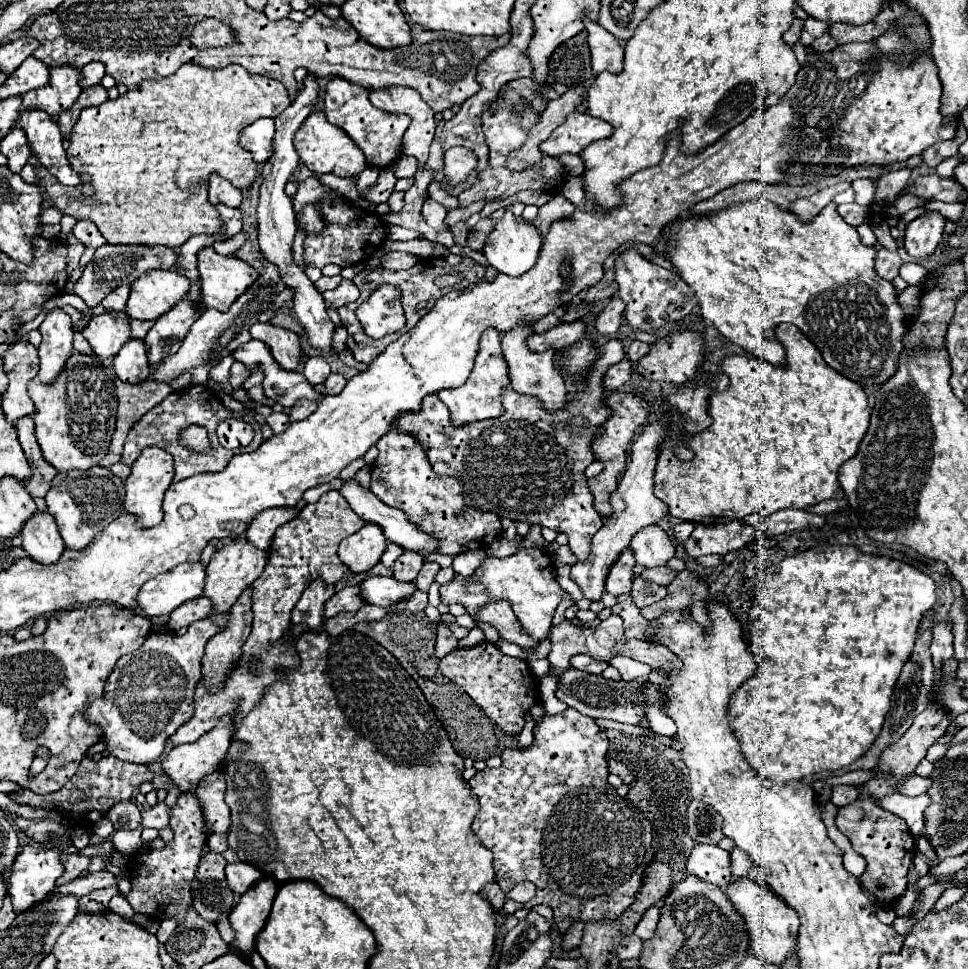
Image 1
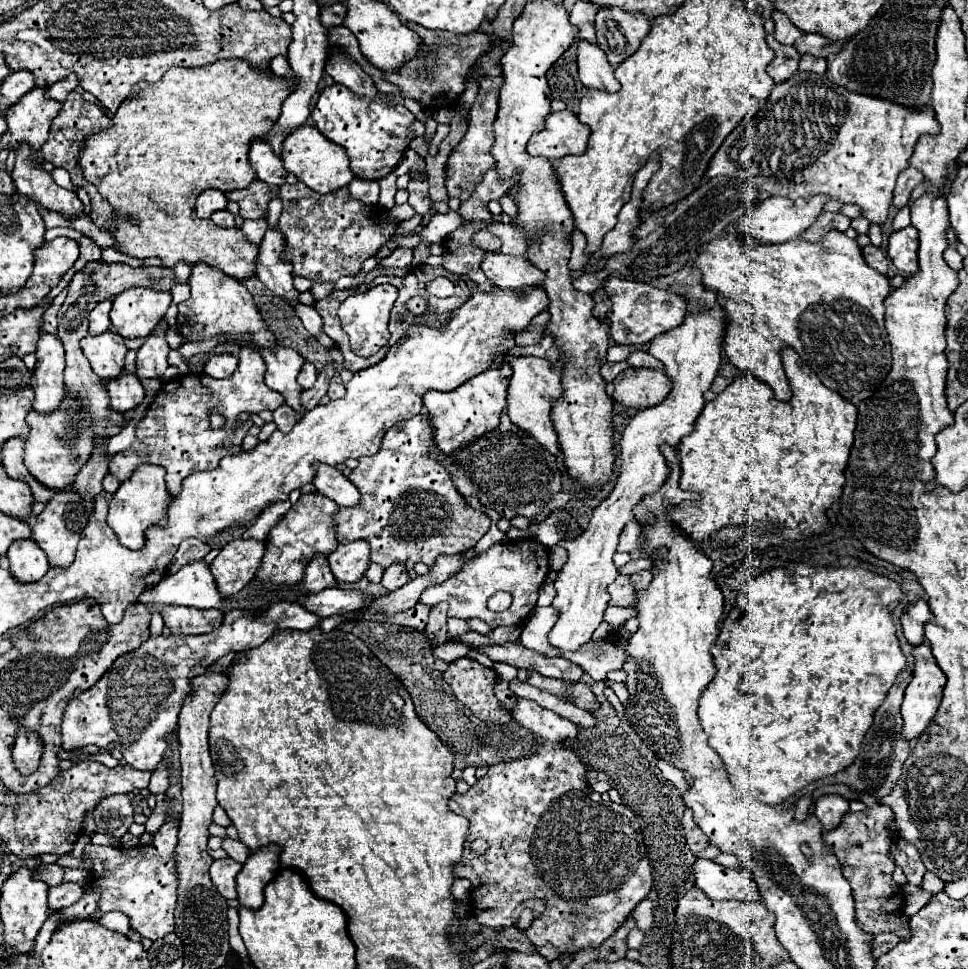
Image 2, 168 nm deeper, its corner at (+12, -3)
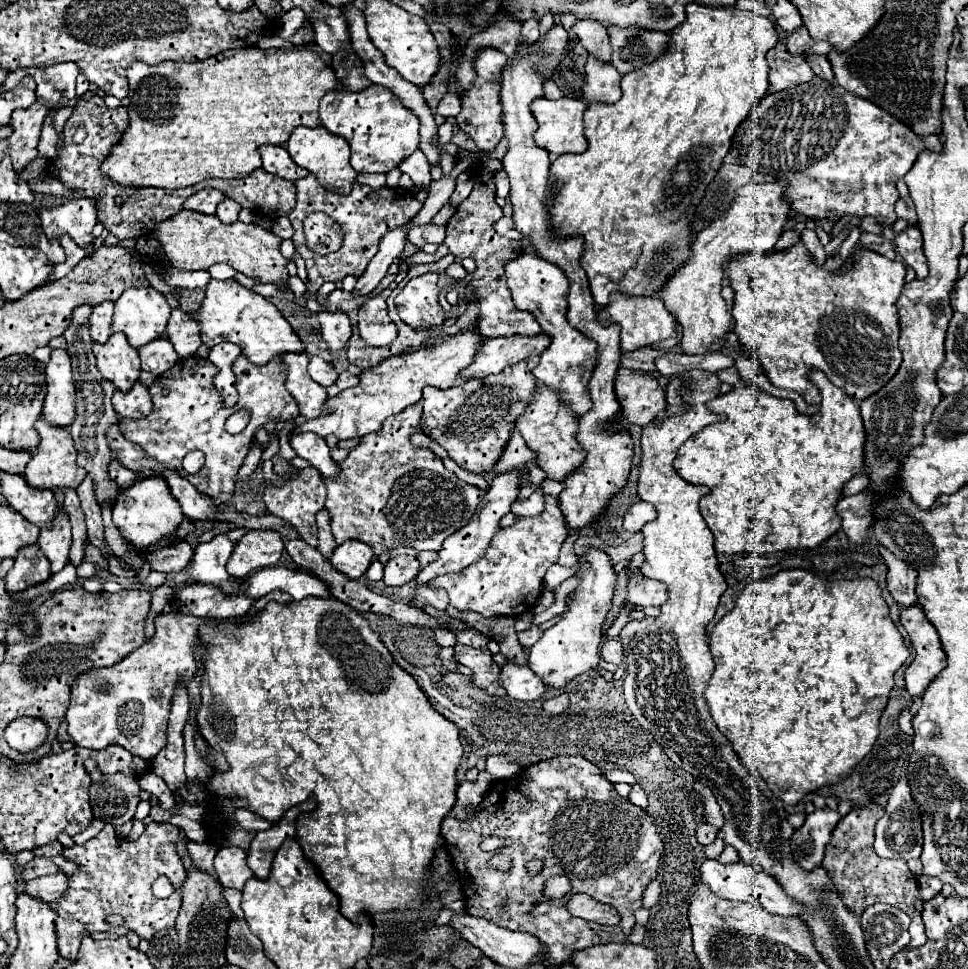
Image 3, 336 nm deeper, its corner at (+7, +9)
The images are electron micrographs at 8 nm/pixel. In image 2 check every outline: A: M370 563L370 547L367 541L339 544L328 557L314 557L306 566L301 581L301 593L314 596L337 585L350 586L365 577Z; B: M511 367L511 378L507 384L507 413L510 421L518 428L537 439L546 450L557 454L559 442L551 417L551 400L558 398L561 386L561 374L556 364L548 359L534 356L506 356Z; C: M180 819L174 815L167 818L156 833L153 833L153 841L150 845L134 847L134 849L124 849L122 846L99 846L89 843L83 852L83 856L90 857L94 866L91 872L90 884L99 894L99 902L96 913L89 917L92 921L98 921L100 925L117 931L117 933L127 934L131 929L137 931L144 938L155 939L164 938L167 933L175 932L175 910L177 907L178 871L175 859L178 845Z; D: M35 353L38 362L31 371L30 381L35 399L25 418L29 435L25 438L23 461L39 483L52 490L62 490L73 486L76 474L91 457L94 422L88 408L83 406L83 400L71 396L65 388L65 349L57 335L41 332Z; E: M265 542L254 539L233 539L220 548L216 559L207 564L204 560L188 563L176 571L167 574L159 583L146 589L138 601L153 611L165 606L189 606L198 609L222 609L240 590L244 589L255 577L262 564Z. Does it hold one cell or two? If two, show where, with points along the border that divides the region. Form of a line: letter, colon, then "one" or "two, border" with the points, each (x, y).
A: two, border (327, 557), (326, 560), (330, 572), (338, 584)
B: one
C: two, border (98, 920), (107, 911), (119, 910), (126, 916), (131, 928)
D: two, border (66, 391), (59, 404), (50, 412), (41, 412), (33, 408)
E: two, border (209, 564), (209, 572), (213, 577), (217, 593), (223, 599), (228, 600)

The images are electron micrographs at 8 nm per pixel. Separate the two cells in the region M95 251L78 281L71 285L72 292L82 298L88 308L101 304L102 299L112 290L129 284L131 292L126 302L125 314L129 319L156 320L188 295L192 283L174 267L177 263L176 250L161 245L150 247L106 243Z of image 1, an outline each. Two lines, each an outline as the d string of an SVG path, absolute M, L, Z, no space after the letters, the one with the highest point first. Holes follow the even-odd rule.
M104 244L95 250L90 263L83 269L77 282L71 285L71 290L77 294L88 308L94 308L102 303L102 299L123 284L131 285L142 274L149 270L171 270L177 263L176 250L166 246L113 245Z
M175 267L149 270L131 282L125 314L129 319L156 320L187 297L191 284L189 278Z

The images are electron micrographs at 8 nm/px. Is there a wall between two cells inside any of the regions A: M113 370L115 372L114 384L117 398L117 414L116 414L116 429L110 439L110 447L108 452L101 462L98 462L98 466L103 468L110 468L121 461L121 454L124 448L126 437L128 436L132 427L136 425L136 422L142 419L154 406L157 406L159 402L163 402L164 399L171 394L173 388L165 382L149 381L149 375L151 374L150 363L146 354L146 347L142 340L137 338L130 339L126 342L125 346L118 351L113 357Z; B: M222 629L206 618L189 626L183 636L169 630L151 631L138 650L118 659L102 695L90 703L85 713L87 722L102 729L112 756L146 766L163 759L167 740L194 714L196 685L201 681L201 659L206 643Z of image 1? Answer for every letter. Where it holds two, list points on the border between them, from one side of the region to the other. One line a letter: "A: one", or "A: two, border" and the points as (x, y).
A: two, border (115, 377), (133, 384), (147, 380)
B: one

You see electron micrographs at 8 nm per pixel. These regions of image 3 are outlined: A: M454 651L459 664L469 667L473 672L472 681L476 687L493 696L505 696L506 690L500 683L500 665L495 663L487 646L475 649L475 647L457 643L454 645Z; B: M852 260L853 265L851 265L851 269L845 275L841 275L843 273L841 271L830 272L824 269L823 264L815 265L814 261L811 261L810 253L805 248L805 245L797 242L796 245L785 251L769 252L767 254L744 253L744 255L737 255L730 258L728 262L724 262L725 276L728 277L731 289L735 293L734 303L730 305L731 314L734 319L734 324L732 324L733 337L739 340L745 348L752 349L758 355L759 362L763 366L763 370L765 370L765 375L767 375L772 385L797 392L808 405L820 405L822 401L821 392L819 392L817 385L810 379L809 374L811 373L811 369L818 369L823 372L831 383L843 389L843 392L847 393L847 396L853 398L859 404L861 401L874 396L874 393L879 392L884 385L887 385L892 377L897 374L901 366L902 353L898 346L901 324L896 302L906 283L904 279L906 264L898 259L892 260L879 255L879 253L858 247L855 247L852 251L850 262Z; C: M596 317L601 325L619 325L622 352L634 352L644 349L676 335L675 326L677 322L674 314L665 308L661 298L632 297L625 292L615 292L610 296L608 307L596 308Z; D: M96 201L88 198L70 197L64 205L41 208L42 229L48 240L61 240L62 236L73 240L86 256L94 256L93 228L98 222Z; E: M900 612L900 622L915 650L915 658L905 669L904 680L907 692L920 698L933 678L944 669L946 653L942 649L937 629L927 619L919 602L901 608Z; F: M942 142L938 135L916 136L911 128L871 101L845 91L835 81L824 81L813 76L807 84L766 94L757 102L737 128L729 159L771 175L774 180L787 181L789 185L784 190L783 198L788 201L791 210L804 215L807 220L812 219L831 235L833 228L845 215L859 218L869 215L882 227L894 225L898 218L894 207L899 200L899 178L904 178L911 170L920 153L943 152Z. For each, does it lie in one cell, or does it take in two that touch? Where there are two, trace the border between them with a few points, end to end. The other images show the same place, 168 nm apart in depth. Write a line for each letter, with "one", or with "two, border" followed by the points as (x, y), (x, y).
A: one
B: one
C: one
D: one
E: one
F: one

